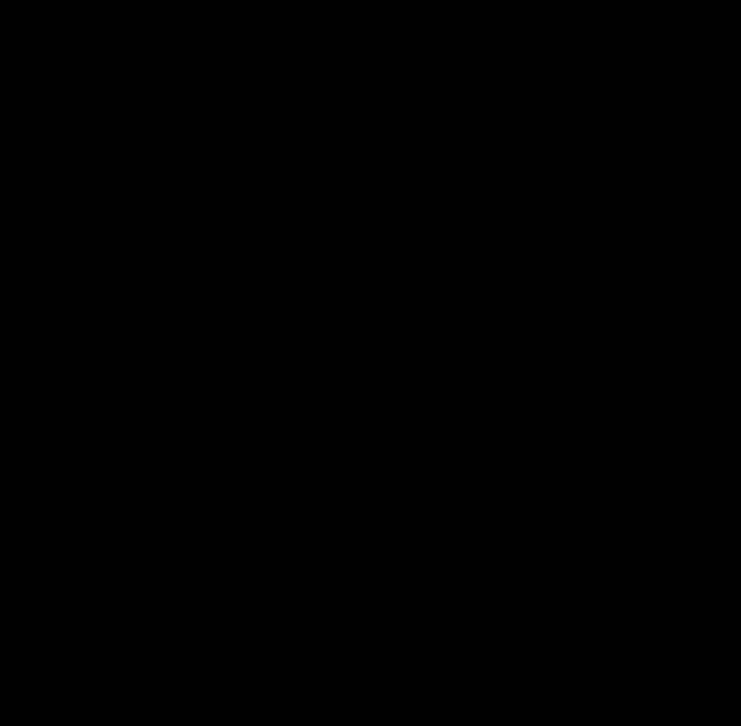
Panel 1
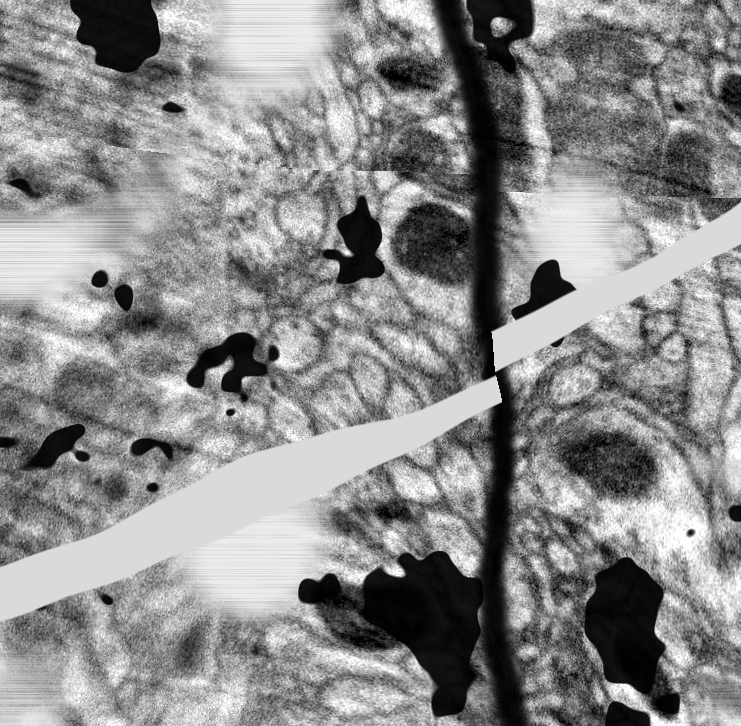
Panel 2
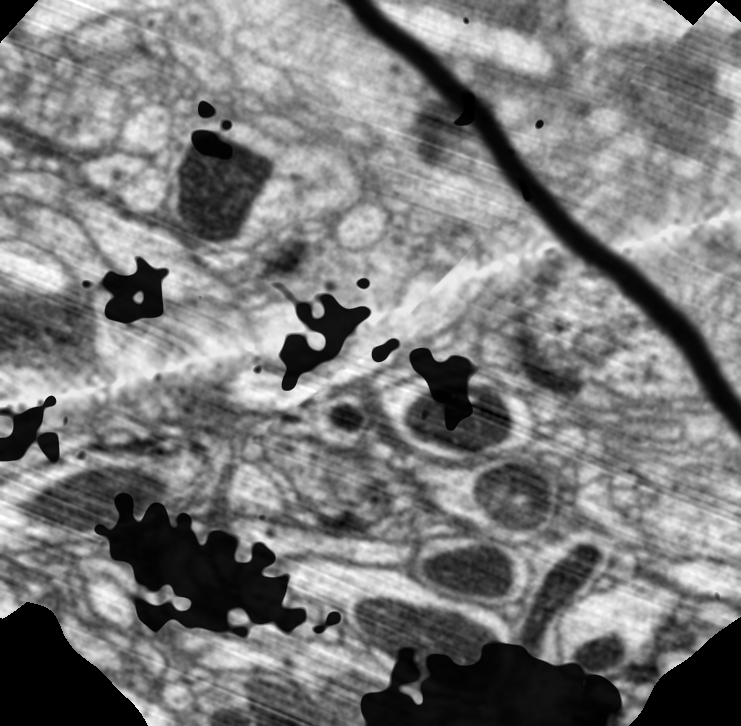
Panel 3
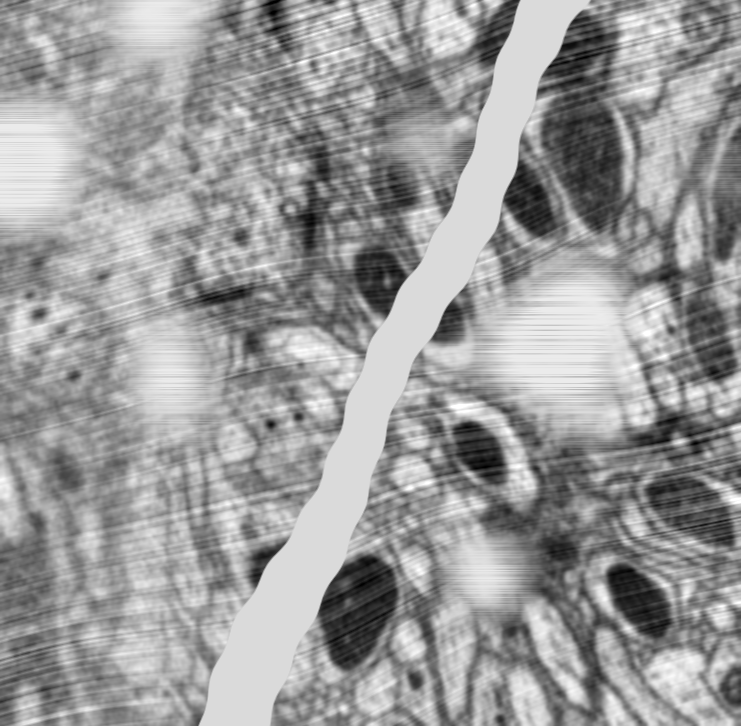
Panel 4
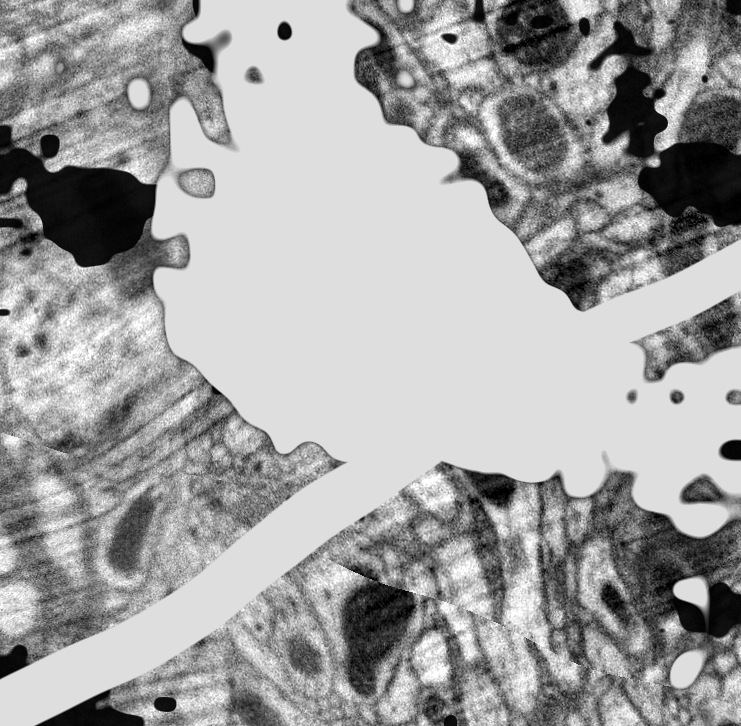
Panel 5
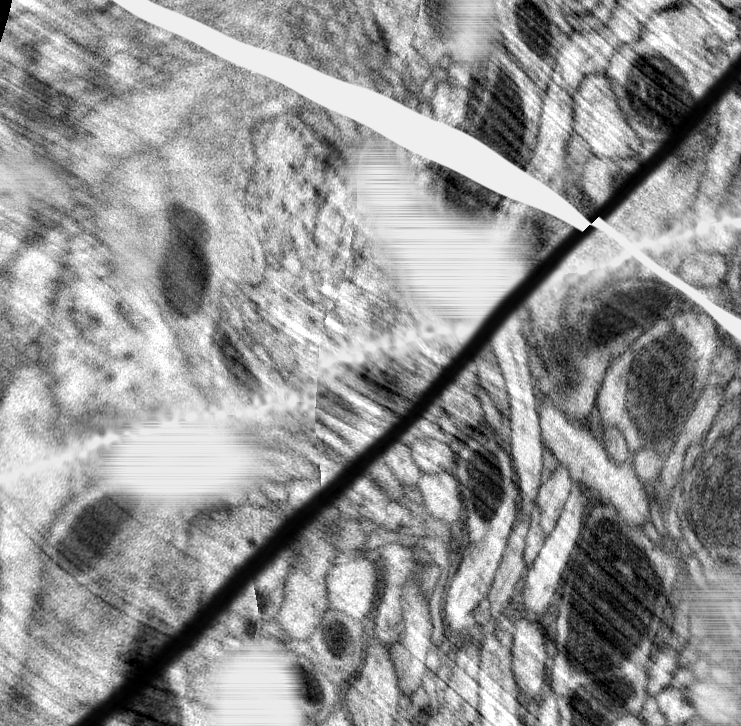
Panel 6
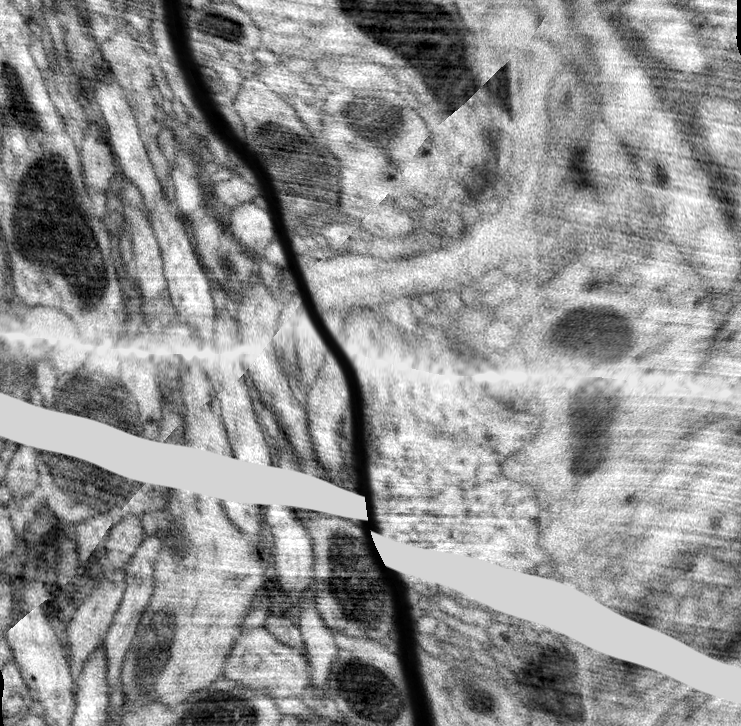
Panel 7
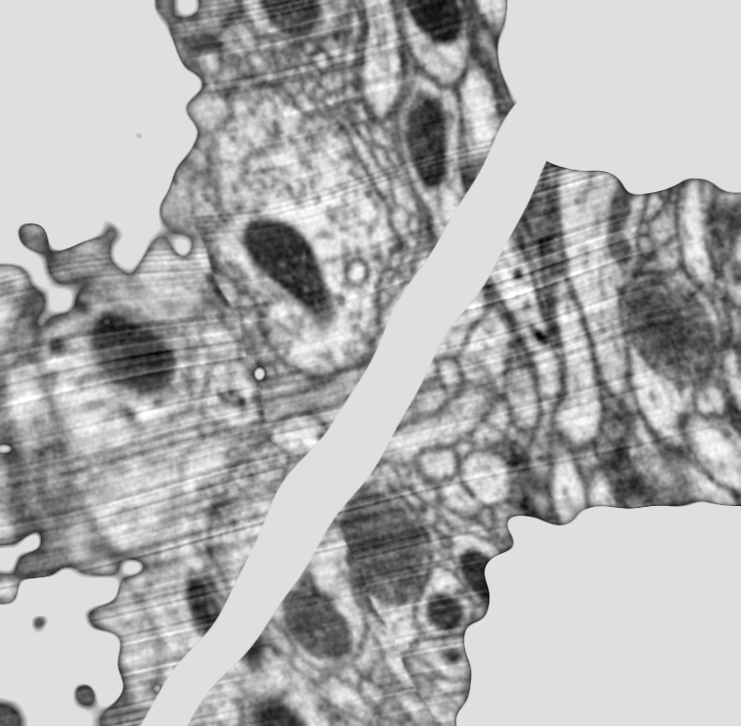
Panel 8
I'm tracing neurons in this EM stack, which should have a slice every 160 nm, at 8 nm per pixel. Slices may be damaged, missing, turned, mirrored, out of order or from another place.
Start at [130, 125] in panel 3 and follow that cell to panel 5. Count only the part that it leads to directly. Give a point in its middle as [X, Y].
[400, 708]

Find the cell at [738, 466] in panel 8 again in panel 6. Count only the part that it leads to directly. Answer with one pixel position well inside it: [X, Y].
[584, 459]

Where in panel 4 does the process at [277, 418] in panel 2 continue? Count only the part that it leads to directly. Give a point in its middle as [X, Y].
[234, 441]

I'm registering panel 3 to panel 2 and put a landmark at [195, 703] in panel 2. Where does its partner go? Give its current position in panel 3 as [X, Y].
[265, 10]

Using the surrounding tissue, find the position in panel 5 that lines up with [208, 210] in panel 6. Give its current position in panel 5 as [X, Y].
[153, 170]

